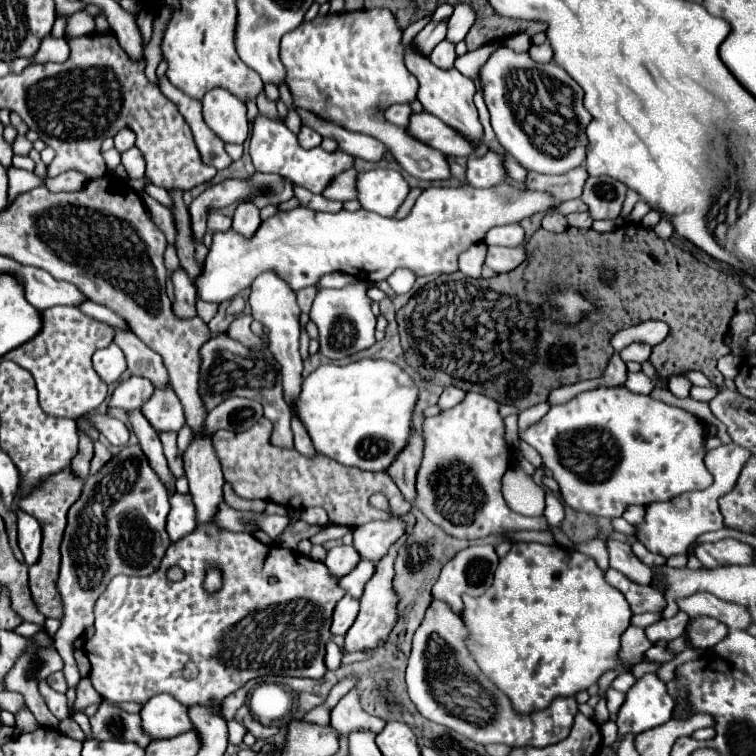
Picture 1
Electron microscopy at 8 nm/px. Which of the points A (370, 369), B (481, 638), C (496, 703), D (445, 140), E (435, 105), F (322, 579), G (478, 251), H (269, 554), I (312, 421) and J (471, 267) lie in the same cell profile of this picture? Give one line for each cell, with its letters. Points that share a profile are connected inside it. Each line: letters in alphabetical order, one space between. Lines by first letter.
A I
B
C
D
E
F H
G J

